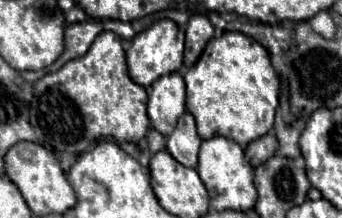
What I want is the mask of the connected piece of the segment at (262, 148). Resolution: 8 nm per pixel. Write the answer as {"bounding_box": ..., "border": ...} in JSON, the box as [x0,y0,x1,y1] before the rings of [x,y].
{"bounding_box":[246,131,278,163],"border":[[[270,131],[264,137],[248,143],[248,147],[246,147],[246,159],[254,161],[254,163],[256,161],[264,163],[266,159],[270,159],[276,153],[276,149],[278,149],[278,139],[276,139],[274,131]]]}

